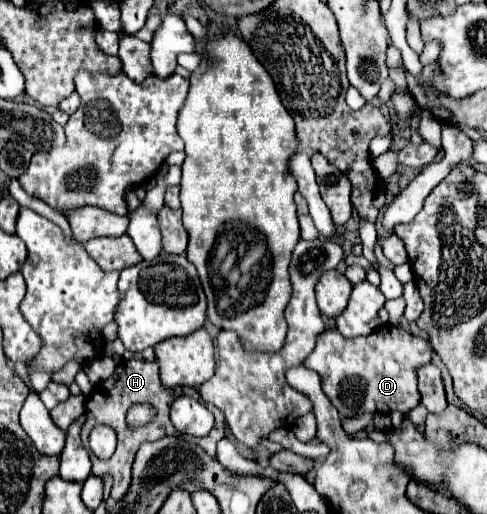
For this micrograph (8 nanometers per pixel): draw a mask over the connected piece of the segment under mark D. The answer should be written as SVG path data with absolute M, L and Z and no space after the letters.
M383 325L367 337L345 339L339 331L325 331L317 337L317 347L305 359L305 367L321 377L321 387L341 417L359 413L409 413L419 405L417 371L433 359L433 347L427 339L411 335L397 325Z

